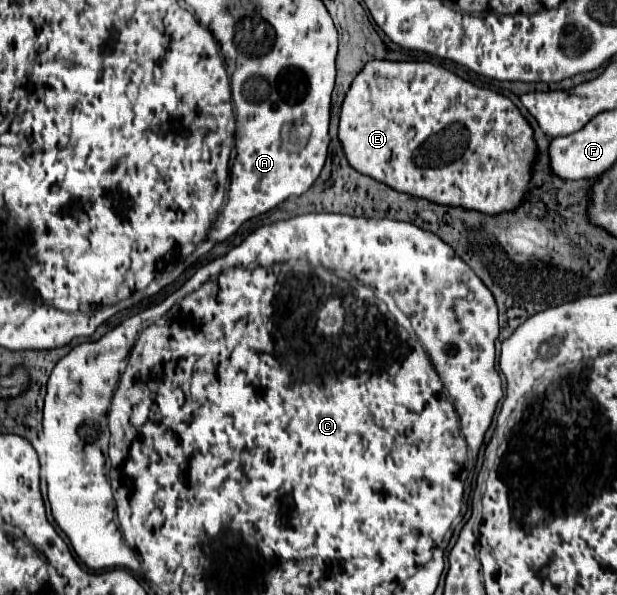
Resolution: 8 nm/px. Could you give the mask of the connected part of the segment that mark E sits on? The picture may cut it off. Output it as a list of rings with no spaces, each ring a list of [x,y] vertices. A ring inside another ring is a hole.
[[[368,61],[364,65],[364,69],[356,75],[356,79],[352,81],[344,101],[342,101],[342,109],[340,109],[340,121],[338,121],[338,139],[342,145],[342,151],[350,163],[352,169],[356,169],[362,175],[368,175],[372,179],[378,179],[380,183],[392,187],[394,191],[400,193],[408,193],[412,197],[420,197],[426,199],[430,203],[436,205],[446,205],[446,207],[462,207],[468,211],[480,211],[484,215],[498,215],[504,211],[514,211],[524,195],[528,193],[528,185],[532,181],[532,167],[534,161],[538,157],[538,147],[534,141],[534,131],[530,127],[530,123],[522,117],[520,109],[504,95],[484,89],[484,87],[476,87],[464,79],[460,79],[458,75],[450,73],[448,69],[440,67],[440,65],[432,65],[426,61]],[[430,137],[434,139],[434,155],[416,155],[418,147],[422,147],[422,143],[426,143]]]

